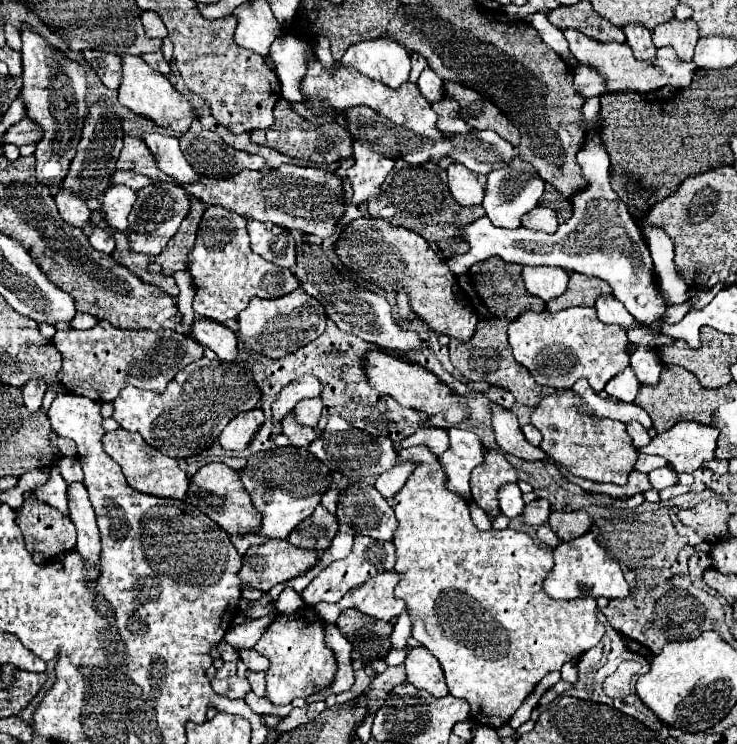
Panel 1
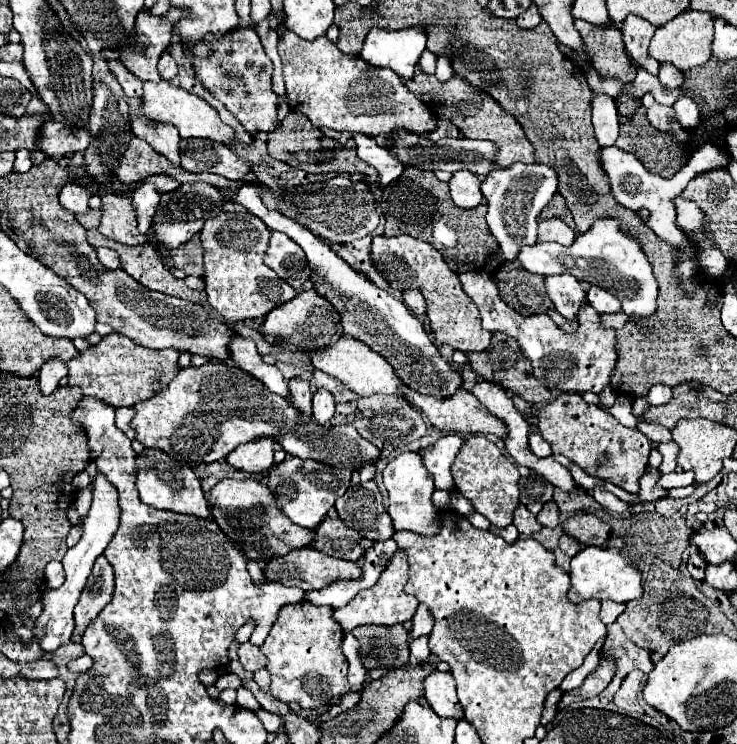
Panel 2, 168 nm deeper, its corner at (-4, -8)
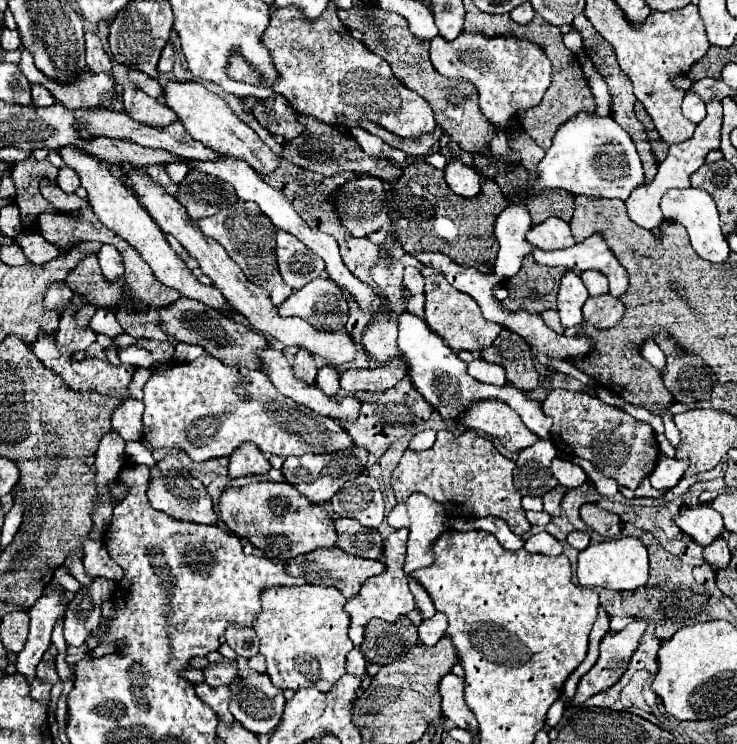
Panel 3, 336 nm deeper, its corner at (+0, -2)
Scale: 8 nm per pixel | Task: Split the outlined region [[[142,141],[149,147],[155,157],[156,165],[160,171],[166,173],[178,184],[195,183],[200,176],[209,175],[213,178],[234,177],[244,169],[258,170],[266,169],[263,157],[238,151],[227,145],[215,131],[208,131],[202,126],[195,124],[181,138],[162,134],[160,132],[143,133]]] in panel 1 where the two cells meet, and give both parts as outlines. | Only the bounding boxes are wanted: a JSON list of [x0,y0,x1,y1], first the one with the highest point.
[[178,124,268,178],[142,132,200,183]]

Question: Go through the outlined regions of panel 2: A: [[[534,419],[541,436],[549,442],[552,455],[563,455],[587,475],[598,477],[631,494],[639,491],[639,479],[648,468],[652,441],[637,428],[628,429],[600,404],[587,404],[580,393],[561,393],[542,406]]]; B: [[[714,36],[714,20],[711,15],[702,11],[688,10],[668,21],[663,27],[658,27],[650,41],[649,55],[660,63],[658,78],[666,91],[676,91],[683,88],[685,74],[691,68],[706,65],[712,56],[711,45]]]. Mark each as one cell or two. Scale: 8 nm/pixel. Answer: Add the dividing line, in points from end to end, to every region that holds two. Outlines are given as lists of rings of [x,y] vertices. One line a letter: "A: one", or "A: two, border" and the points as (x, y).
A: one
B: two, border (660, 64), (671, 63), (683, 72)

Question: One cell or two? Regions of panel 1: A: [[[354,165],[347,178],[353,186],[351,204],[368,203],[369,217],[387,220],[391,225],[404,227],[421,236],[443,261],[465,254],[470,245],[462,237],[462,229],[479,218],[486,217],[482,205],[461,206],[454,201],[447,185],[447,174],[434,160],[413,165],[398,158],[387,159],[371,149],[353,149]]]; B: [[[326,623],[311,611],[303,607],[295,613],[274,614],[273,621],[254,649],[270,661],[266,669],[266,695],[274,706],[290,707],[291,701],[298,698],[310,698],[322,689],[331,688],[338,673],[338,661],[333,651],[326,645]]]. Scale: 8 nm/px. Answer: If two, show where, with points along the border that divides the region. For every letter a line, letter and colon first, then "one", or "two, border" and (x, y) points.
A: two, border (394, 160), (387, 176), (379, 186), (379, 193), (367, 202)
B: one

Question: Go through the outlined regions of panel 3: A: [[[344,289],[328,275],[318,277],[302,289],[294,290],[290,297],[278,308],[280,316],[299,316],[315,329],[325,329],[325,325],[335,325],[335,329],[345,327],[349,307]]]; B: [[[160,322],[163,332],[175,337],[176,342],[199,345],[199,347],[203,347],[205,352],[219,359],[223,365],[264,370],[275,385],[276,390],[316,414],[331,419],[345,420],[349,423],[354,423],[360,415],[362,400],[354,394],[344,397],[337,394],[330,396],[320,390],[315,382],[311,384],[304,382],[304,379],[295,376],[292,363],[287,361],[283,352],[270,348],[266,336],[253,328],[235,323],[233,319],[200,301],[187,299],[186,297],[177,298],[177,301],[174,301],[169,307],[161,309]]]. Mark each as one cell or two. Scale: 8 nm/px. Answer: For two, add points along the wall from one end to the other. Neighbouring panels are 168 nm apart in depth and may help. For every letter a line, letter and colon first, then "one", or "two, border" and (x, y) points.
A: one
B: two, border (269, 348), (264, 347), (257, 353), (264, 369)

